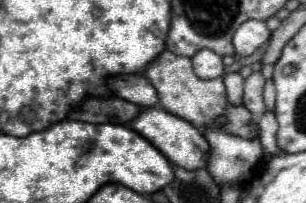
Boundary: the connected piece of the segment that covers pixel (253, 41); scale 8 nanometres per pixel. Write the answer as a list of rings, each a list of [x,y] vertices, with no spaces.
[[[247,20],[243,22],[237,32],[233,34],[233,46],[239,56],[251,56],[261,44],[269,40],[271,32],[261,20]]]

